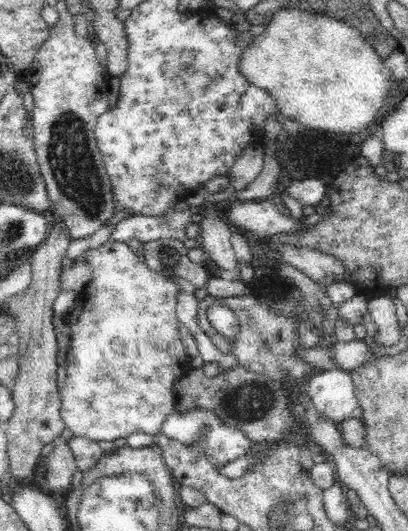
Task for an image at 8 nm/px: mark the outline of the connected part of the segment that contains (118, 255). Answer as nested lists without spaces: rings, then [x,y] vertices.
[[[114,240],[106,241],[97,248],[88,249],[80,254],[80,260],[86,260],[90,266],[89,284],[87,288],[76,296],[74,308],[71,312],[65,315],[67,323],[70,325],[72,340],[69,345],[69,353],[67,354],[66,379],[61,397],[60,418],[64,422],[65,428],[73,433],[73,436],[83,436],[89,440],[110,440],[114,441],[117,438],[126,438],[134,432],[143,432],[149,436],[157,436],[161,434],[163,422],[165,418],[176,408],[176,394],[173,392],[175,381],[183,376],[190,368],[190,358],[187,356],[187,350],[181,334],[179,333],[179,320],[176,315],[177,293],[181,291],[179,285],[169,281],[167,276],[163,276],[154,270],[151,270],[137,253],[133,252],[129,246],[123,242],[115,242]]]

